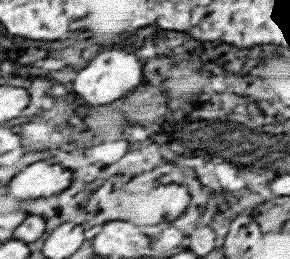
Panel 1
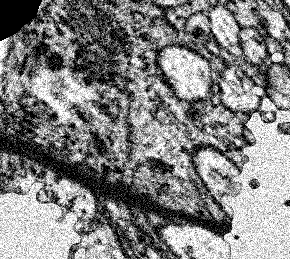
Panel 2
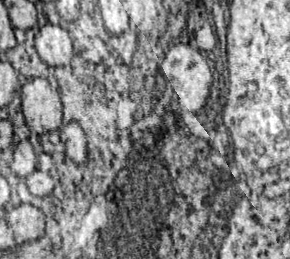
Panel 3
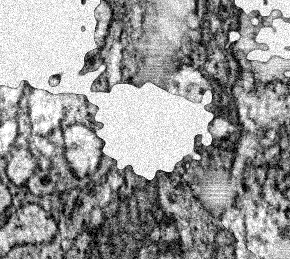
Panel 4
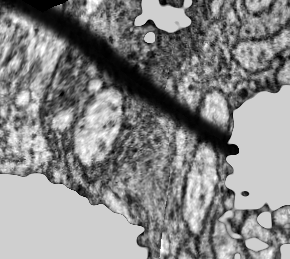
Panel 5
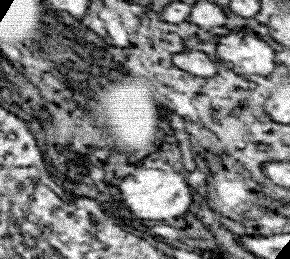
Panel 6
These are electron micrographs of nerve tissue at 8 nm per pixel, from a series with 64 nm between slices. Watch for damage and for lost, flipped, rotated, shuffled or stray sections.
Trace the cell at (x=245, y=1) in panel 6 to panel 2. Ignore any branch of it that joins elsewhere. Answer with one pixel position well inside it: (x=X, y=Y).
(x=251, y=42)

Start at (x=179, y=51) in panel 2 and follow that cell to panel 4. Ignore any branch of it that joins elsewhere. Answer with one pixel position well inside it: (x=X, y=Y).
(x=84, y=147)

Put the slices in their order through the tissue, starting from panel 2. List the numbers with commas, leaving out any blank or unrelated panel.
2, 5, 4, 1, 3, 6

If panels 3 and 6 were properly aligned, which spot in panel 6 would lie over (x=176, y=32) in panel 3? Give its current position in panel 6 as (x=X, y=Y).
(x=193, y=210)

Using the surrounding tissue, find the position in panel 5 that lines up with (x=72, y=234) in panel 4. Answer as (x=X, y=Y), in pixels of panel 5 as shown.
(x=217, y=49)

